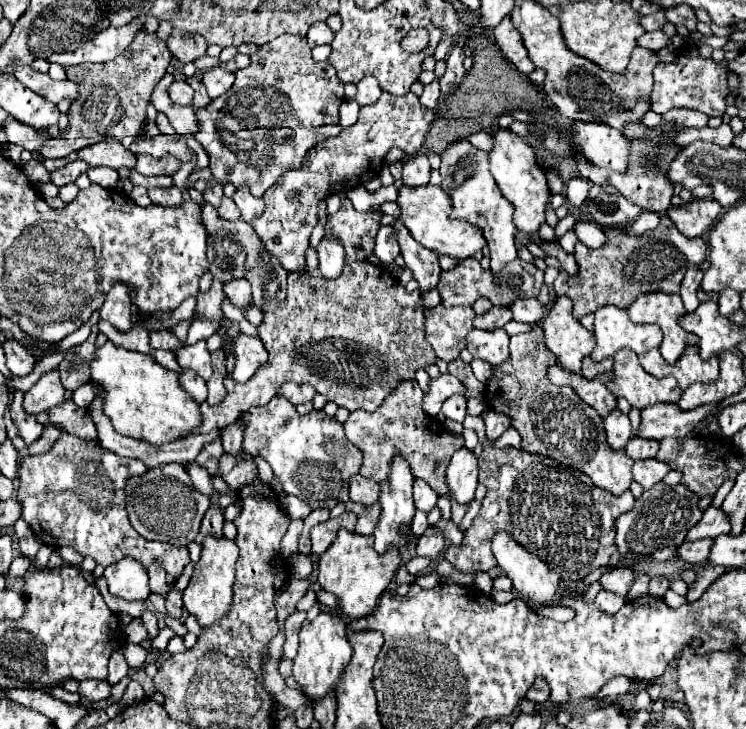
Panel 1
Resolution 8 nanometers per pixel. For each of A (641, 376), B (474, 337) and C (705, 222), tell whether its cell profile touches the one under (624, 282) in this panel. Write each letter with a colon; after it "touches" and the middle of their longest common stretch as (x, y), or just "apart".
A: apart
B: apart
C: touches (680, 231)

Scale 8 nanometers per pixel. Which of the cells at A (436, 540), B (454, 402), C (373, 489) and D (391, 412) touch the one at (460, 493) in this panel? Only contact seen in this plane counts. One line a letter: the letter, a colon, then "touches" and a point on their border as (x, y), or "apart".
A: apart
B: apart
C: apart
D: touches (447, 468)

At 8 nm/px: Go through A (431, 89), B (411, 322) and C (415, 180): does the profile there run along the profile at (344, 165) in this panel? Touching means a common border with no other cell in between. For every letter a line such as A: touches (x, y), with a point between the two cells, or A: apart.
A: touches (423, 106)
B: touches (294, 271)
C: touches (415, 154)

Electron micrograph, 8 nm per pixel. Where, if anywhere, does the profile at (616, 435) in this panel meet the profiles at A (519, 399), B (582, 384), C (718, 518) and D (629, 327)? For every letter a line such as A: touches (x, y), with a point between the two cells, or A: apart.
A: touches (607, 440)
B: touches (609, 412)
C: apart
D: apart

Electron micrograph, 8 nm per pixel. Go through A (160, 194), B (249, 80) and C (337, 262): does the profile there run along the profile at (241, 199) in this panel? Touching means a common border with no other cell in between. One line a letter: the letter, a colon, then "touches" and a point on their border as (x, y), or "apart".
A: apart
B: touches (250, 191)
C: apart

